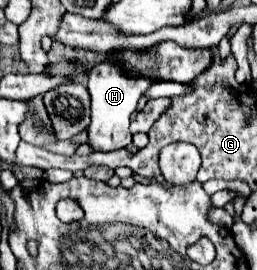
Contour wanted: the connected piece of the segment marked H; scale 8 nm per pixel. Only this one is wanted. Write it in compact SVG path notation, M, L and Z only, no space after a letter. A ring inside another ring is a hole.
M104 59L88 71L88 91L92 97L92 123L88 127L90 147L94 151L112 151L124 149L132 143L130 133L130 115L136 111L138 99L148 91L154 81L146 75L126 73L116 59Z

